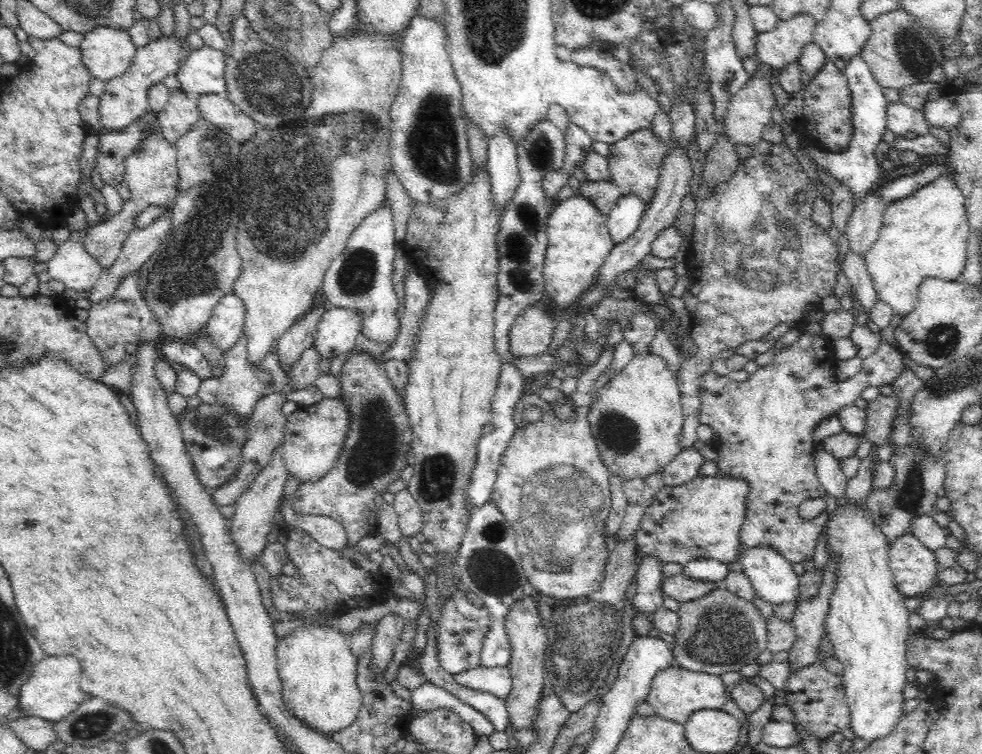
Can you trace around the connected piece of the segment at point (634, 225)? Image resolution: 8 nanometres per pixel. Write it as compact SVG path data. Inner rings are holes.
M634 195L620 197L608 213L606 222L615 246L631 237L640 226L646 205Z

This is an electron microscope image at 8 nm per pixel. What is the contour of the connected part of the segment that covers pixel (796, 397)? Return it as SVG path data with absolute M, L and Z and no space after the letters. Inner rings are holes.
M816 328L816 332L802 332L802 336L796 336L796 340L792 340L792 344L784 344L784 348L780 348L780 352L776 352L776 356L772 356L772 361L766 365L760 365L756 372L753 372L748 376L748 380L744 382L734 382L730 380L728 376L721 376L714 373L711 370L704 372L700 380L699 388L699 398L700 398L700 408L698 412L698 420L702 424L711 426L711 429L716 434L716 450L717 458L715 460L717 466L717 474L715 476L720 476L720 478L736 478L746 481L748 484L748 494L746 494L745 512L744 512L744 522L741 527L740 537L740 555L742 556L745 550L752 547L772 547L774 551L780 552L780 555L784 557L791 564L803 563L807 558L812 557L814 554L814 547L816 546L816 539L818 535L822 532L823 527L827 523L828 513L823 512L820 516L812 518L810 520L804 520L799 515L799 506L808 499L824 497L827 490L822 486L819 478L816 474L816 467L814 462L814 441L812 439L814 434L814 429L822 422L824 419L829 419L832 417L837 410L844 408L853 404L859 394L862 393L866 388L878 388L884 385L890 385L900 374L905 370L904 362L902 361L903 351L892 347L892 345L881 343L880 348L871 354L868 360L865 362L865 369L861 370L857 377L851 379L845 386L843 386L834 375L834 368L836 368L836 353L833 351L833 342L828 340L828 337L823 336L823 329Z

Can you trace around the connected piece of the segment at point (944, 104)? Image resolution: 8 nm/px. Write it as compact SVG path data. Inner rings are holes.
M939 97L937 99L928 99L923 105L922 113L928 126L944 128L953 133L956 125L961 121L962 111L952 97Z

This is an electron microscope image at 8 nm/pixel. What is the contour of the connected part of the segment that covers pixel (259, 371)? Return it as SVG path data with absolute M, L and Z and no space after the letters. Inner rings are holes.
M244 335L237 338L236 344L229 348L225 355L225 369L223 373L210 380L201 382L197 396L200 397L202 403L213 405L216 403L226 405L230 411L234 411L234 415L238 419L242 419L244 423L248 422L253 413L256 403L274 392L284 392L289 388L289 375L280 368L276 356L276 350L268 352L260 363L252 365L248 363L246 352L246 337Z

